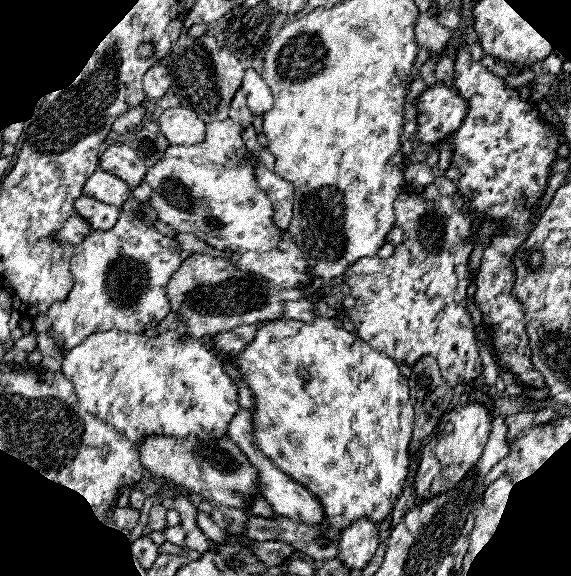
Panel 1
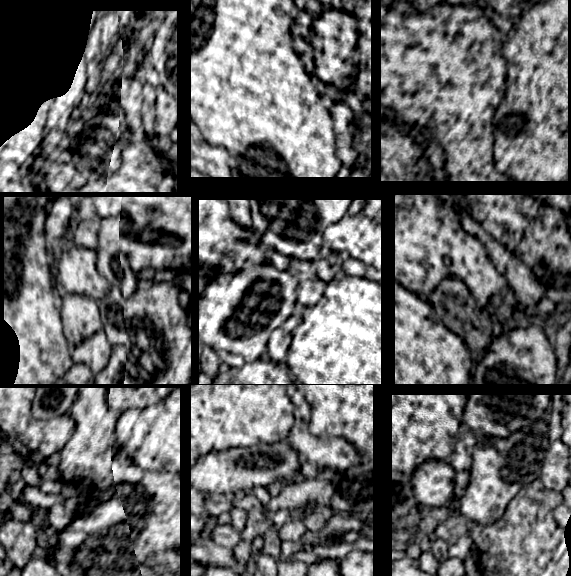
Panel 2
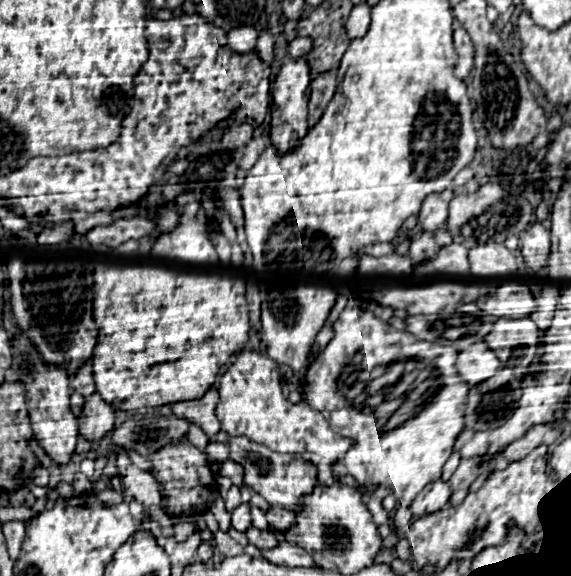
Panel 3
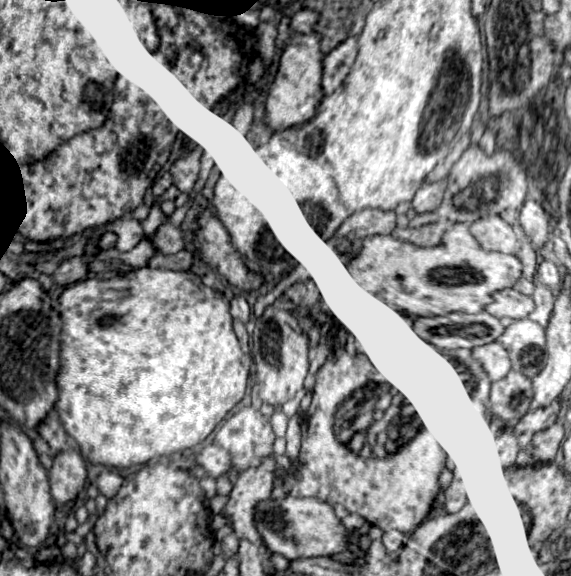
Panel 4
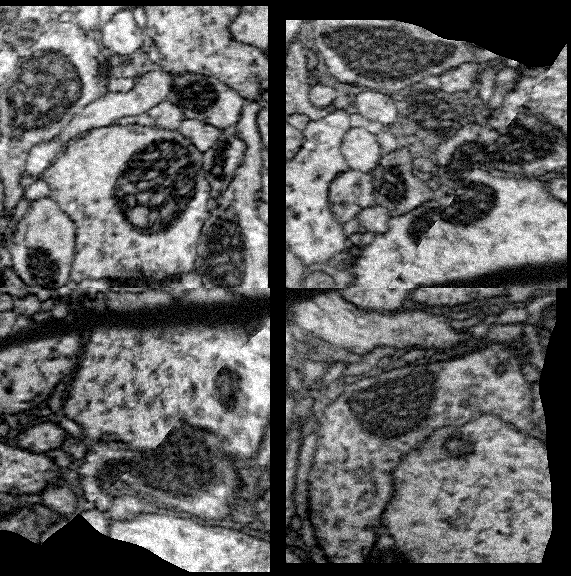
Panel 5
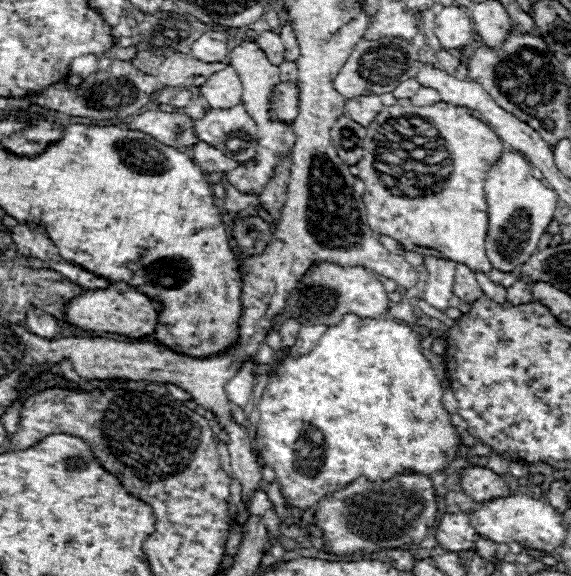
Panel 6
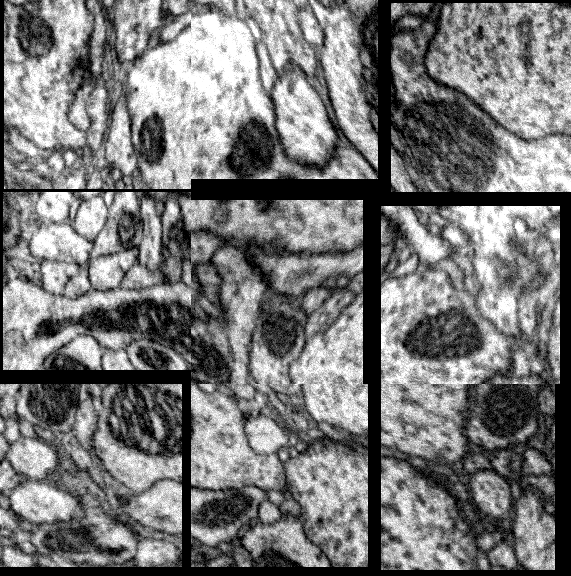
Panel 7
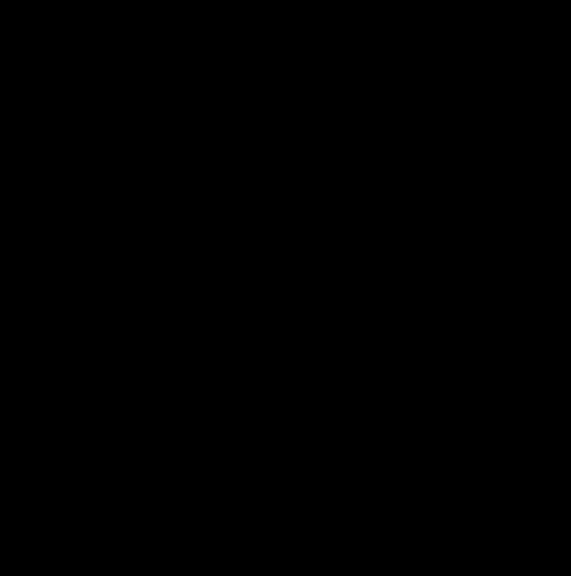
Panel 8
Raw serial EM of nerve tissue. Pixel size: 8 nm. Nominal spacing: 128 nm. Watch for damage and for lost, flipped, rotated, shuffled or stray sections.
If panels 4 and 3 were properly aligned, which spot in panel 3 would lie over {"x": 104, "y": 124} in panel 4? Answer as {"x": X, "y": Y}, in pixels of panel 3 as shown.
{"x": 122, "y": 123}

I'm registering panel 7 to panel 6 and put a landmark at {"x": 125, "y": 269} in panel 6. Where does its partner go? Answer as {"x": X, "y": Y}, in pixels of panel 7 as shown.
{"x": 254, "y": 92}

